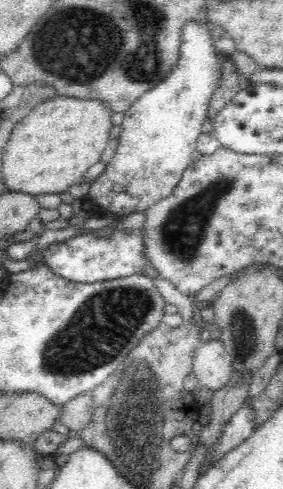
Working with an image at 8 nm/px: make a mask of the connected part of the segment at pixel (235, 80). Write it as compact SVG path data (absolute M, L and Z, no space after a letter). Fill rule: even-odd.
M220 54L220 60L227 61L222 66L219 88L214 92L210 100L210 108L207 111L208 119L211 120L238 92L244 90L244 88L248 88L252 84L251 80L242 77L240 73L235 71L231 58Z

